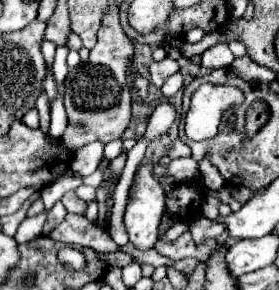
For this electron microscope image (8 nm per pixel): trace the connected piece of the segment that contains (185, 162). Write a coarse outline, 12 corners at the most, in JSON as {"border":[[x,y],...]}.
{"border":[[193,158],[171,160],[167,168],[157,164],[155,178],[171,174],[177,182],[189,182],[197,176]]}

